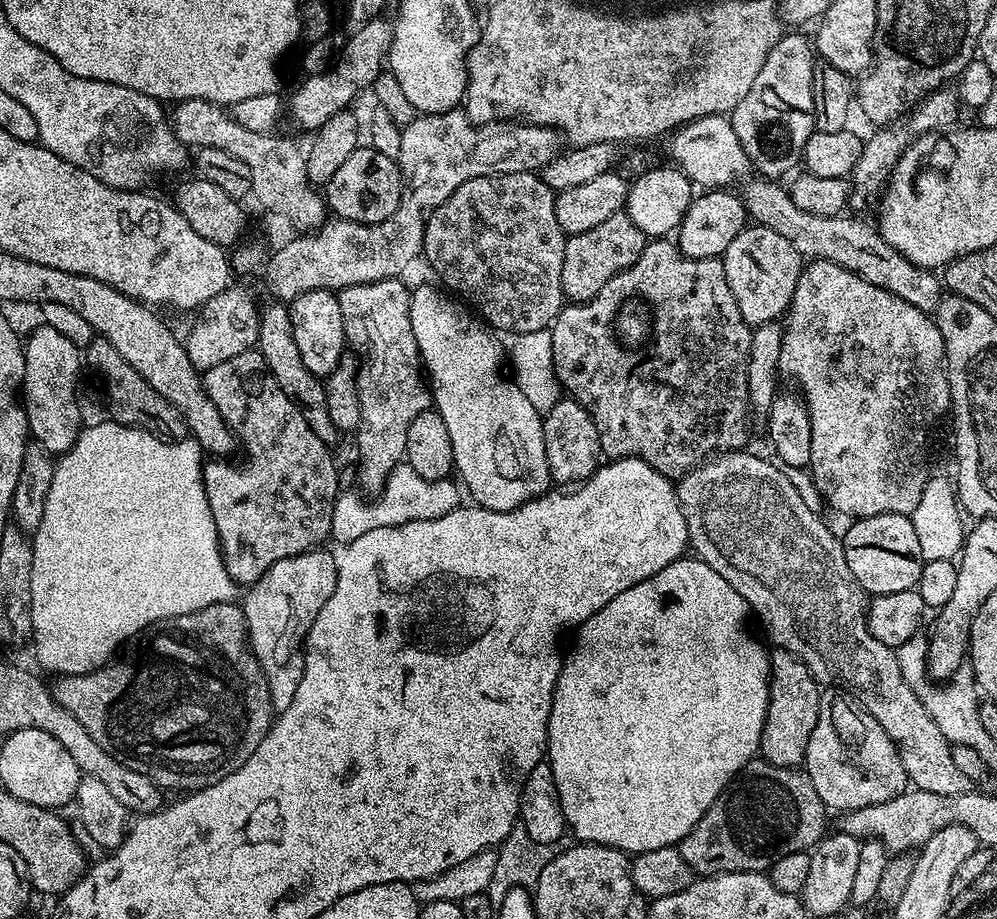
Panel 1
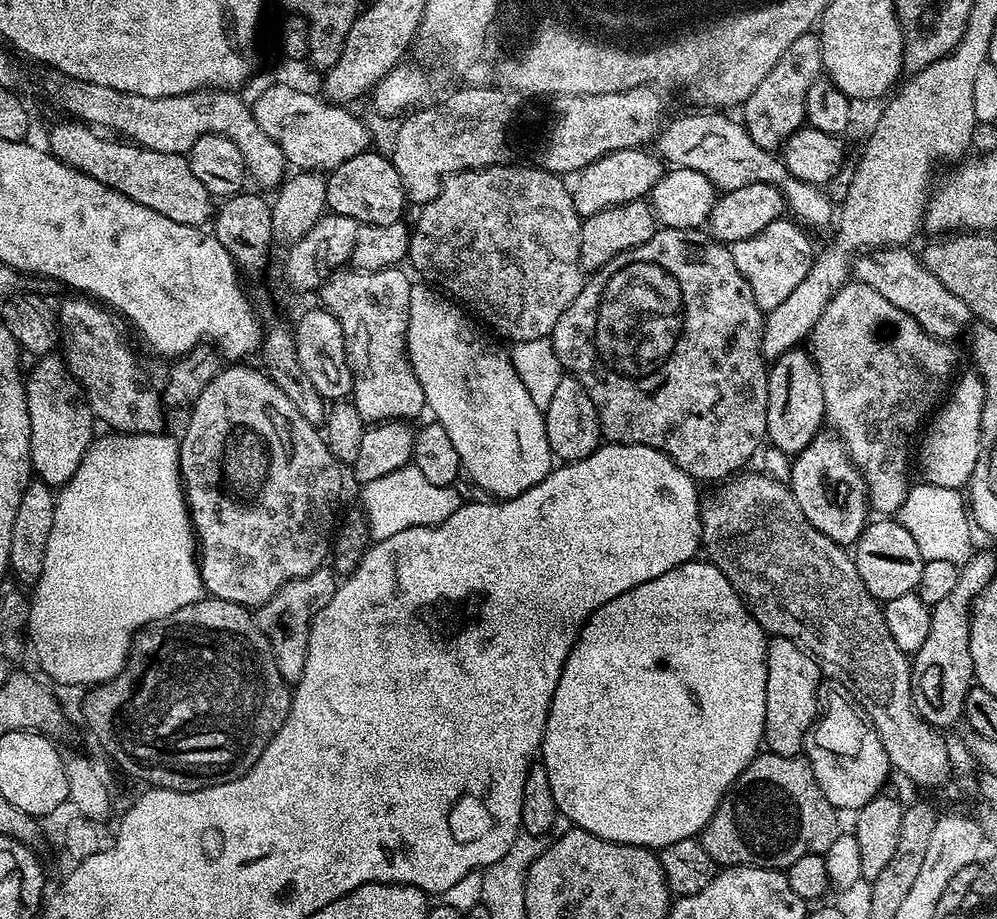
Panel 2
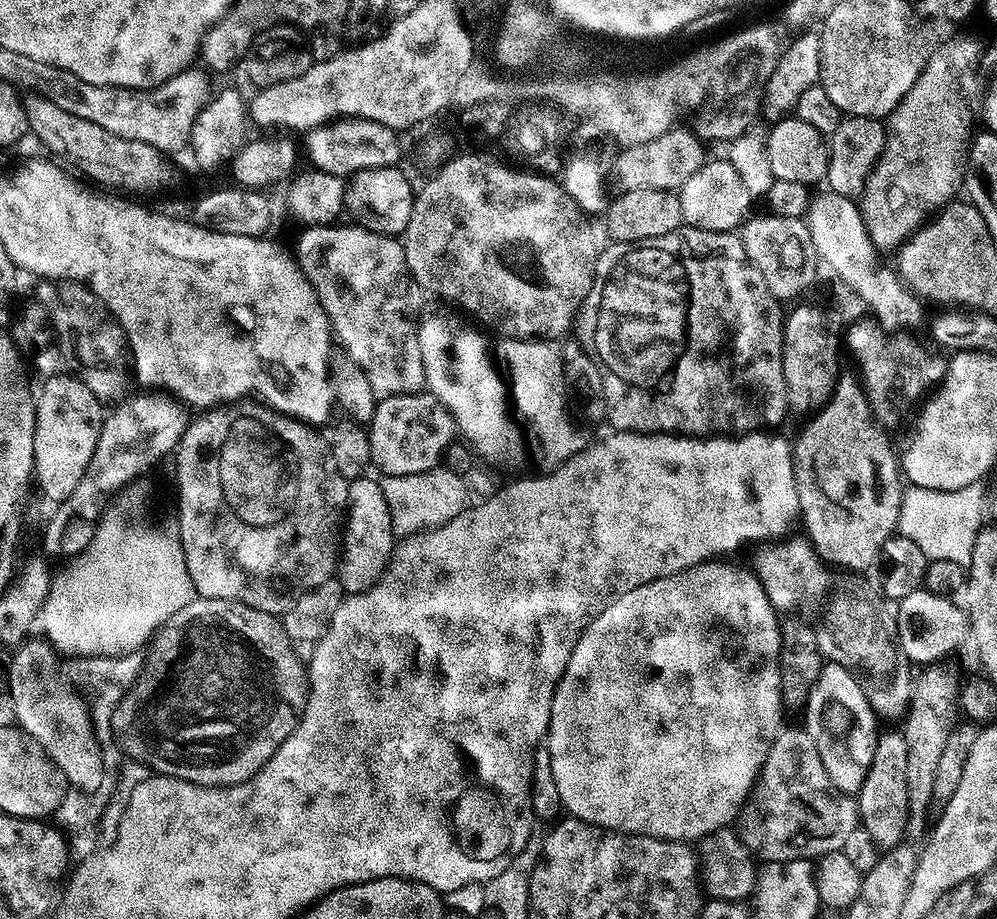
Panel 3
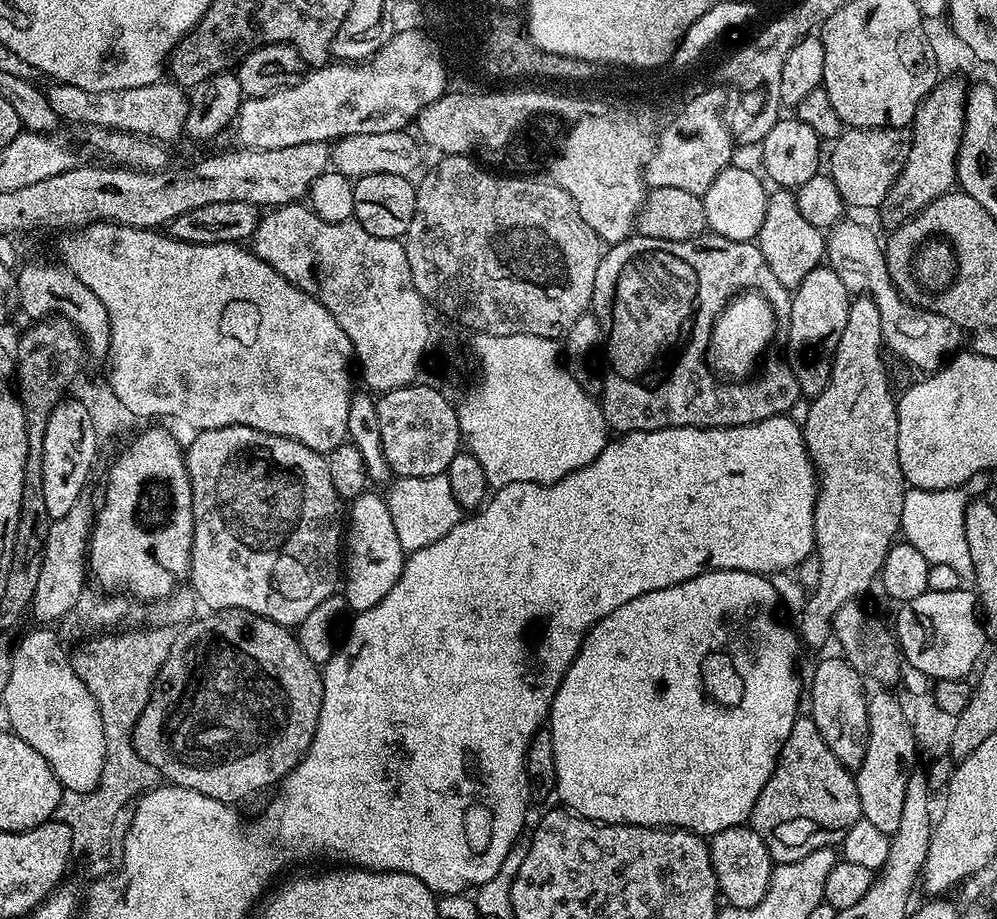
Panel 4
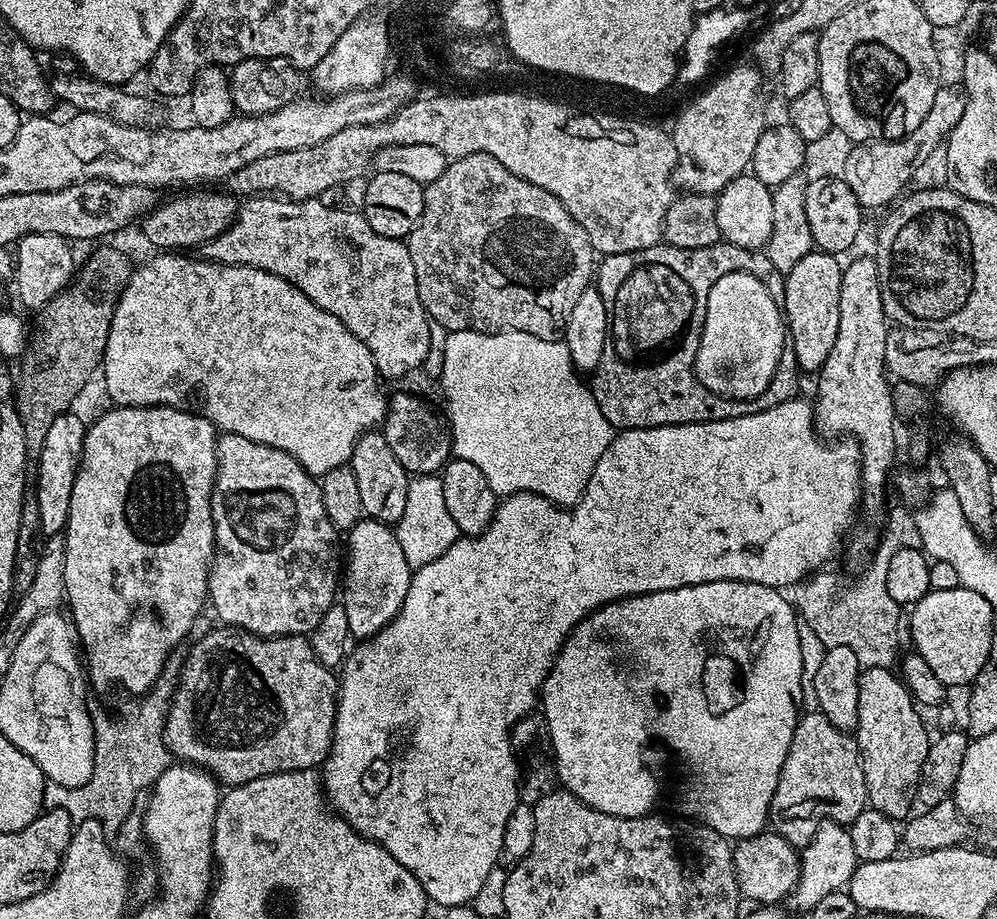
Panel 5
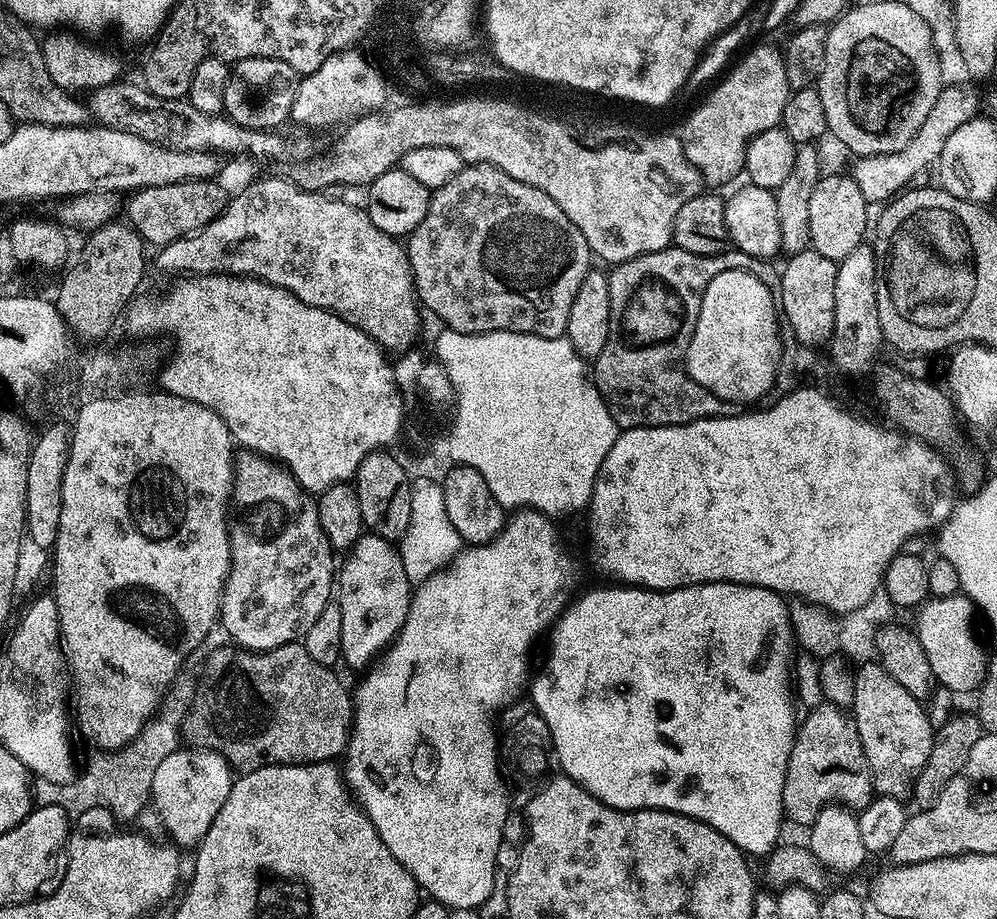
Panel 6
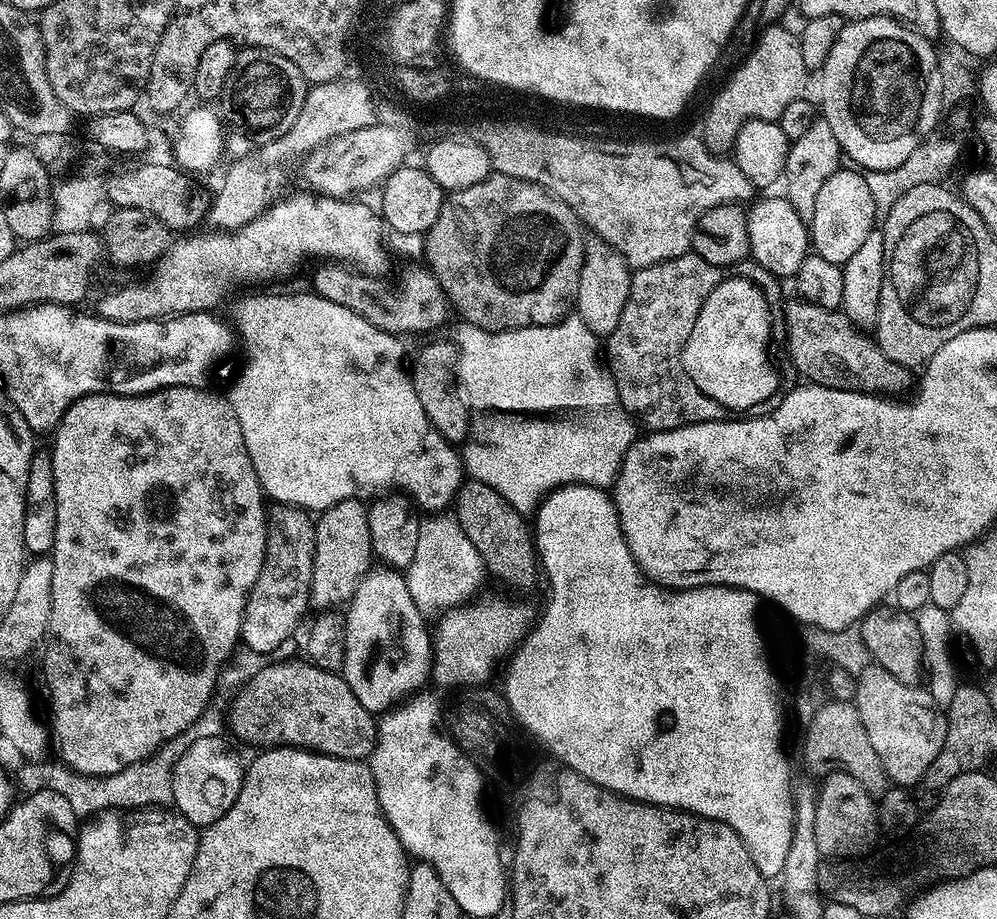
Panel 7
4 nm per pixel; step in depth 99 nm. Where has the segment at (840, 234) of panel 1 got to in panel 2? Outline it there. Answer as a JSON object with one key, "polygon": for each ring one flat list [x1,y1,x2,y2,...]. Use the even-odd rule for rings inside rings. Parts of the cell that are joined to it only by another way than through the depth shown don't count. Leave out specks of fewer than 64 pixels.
{"polygon":[[904,246,865,251,853,259,851,275,859,283,870,286,870,290,878,290,878,294,882,294,886,302,894,302,898,310,910,314,920,323,922,330,926,330,926,334,936,340,952,342,955,341,955,336,963,337,974,320,966,302,950,294,950,290,946,290,946,286,942,286,942,282,938,282,938,278,934,278,930,270,926,270,923,259,917,253,915,256,907,251,910,250]]}

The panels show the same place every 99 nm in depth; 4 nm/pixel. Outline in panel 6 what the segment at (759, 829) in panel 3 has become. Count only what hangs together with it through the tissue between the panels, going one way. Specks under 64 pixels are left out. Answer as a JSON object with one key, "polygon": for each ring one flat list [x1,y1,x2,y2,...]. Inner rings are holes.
{"polygon":[[827,702,817,703,808,714,805,720,803,717,799,721,796,729,784,783,784,810,787,819,797,820,798,823,804,824,803,826,811,825,825,804,839,801,853,810,861,810,874,799,872,771,866,762,866,754,862,750,862,738,858,738,856,721,841,705]]}

